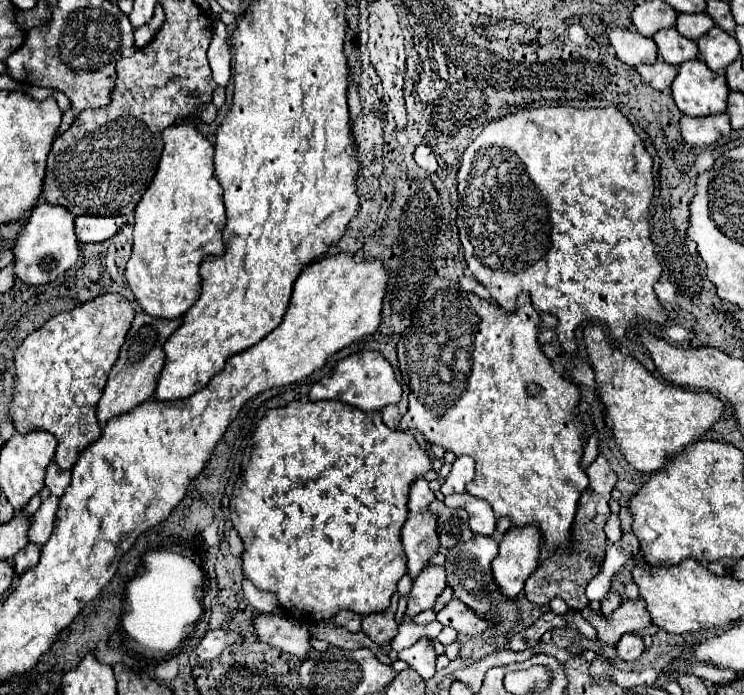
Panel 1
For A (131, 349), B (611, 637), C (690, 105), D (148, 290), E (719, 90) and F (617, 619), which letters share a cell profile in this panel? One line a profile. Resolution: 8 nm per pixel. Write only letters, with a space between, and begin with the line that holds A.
A
B F
C E
D

